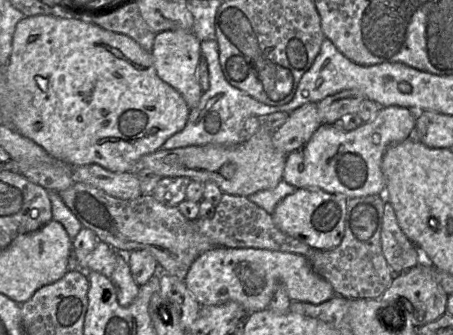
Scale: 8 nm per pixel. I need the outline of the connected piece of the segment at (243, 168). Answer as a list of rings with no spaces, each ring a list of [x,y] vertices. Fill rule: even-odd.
[[[263,127],[250,138],[235,146],[207,144],[159,149],[142,156],[133,170],[149,170],[161,178],[188,177],[202,183],[214,182],[223,193],[248,197],[259,191],[269,190],[283,179],[286,154],[278,151],[272,141],[272,133]]]

